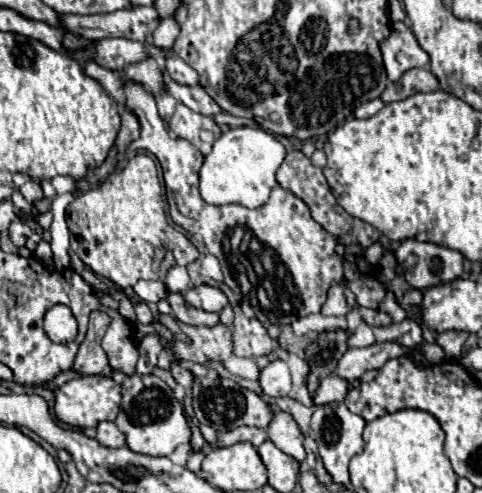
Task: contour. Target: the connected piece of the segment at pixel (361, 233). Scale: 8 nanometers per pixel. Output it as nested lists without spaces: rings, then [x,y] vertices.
[[[294,150],[294,152],[288,152],[288,154],[286,154],[282,166],[280,166],[278,172],[276,172],[276,180],[278,180],[278,184],[280,184],[282,188],[286,188],[286,190],[294,192],[298,198],[302,198],[302,200],[308,204],[308,208],[310,208],[310,212],[312,212],[312,218],[314,218],[324,230],[328,230],[332,236],[336,236],[336,238],[340,240],[340,244],[344,244],[344,246],[346,246],[346,244],[360,244],[360,246],[368,248],[368,246],[372,246],[372,244],[378,240],[380,232],[378,232],[376,228],[372,228],[370,224],[366,224],[366,222],[362,222],[362,220],[350,216],[348,212],[344,212],[344,208],[340,208],[340,204],[336,202],[336,198],[332,196],[332,192],[330,192],[330,188],[328,188],[328,182],[326,182],[326,178],[324,178],[322,168],[316,168],[316,166],[310,162],[310,158],[306,158],[300,150]]]

